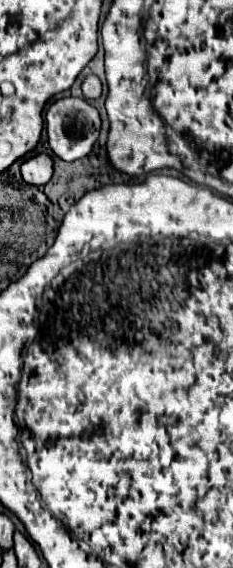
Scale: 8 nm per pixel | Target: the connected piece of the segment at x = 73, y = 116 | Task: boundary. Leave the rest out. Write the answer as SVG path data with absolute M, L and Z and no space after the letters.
M67 96L67 98L61 98L57 102L53 102L47 110L47 134L49 134L49 146L53 150L55 156L59 156L61 160L65 162L73 162L73 160L79 160L79 158L85 158L97 136L99 136L99 130L101 128L101 118L99 118L99 112L97 108L87 102L85 98L73 98L73 96Z

